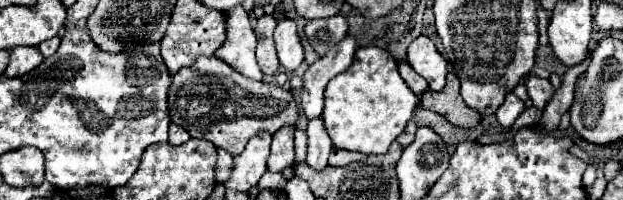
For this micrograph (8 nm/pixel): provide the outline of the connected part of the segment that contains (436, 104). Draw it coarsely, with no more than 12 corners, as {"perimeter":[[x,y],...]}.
{"perimeter":[[447,74],[441,92],[421,96],[425,110],[445,116],[453,126],[475,128],[481,116],[465,106],[459,78]]}

